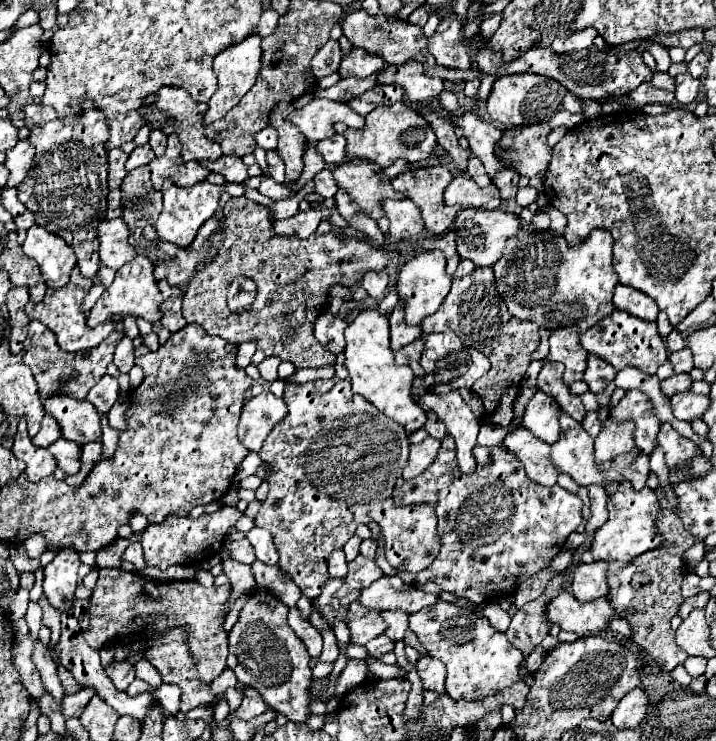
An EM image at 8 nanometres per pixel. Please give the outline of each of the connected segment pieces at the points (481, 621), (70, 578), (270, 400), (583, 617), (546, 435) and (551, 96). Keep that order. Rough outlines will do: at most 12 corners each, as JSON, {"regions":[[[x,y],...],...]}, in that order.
{"regions":[[[438,601],[408,623],[452,699],[518,679],[524,655],[484,617]],[[58,549],[44,567],[50,605],[70,609],[78,583],[78,551]],[[270,391],[242,409],[240,443],[260,451],[268,433],[288,415]],[[562,591],[546,605],[550,623],[590,635],[618,615],[606,597],[582,603]],[[544,391],[526,403],[522,425],[544,443],[560,433],[556,403]],[[550,77],[494,81],[486,111],[504,127],[544,123],[566,89]]]}

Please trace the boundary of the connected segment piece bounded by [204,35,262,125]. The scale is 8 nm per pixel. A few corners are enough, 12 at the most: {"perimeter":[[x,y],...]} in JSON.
{"perimeter":[[262,37],[220,51],[204,123],[222,119],[256,83]]}

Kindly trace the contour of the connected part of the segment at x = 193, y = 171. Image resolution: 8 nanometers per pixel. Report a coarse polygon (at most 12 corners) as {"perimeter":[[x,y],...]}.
{"perimeter":[[168,135],[162,157],[150,163],[156,189],[170,177],[190,187],[210,173],[198,161],[182,161],[180,141]]}

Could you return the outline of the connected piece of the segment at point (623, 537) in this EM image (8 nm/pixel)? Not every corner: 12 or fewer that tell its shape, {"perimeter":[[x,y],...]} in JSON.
{"perimeter":[[622,481],[594,559],[632,561],[662,543],[656,491]]}

